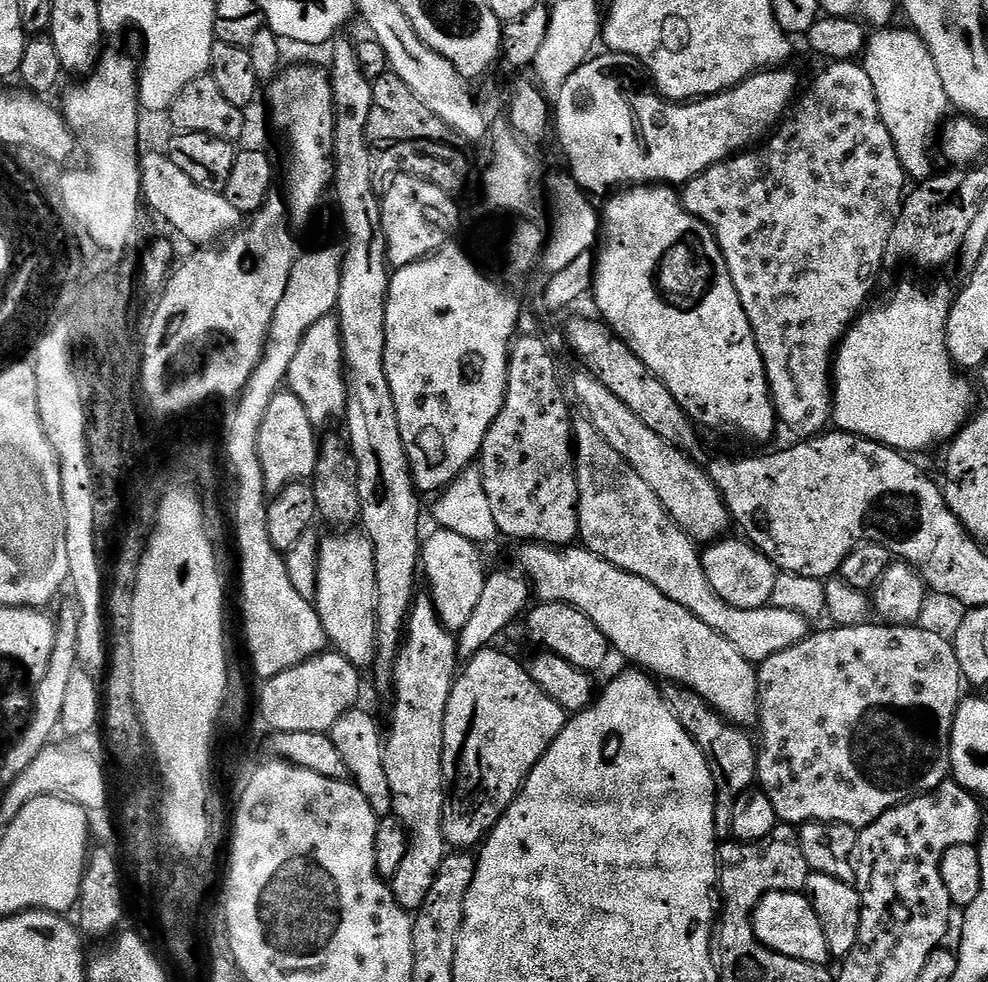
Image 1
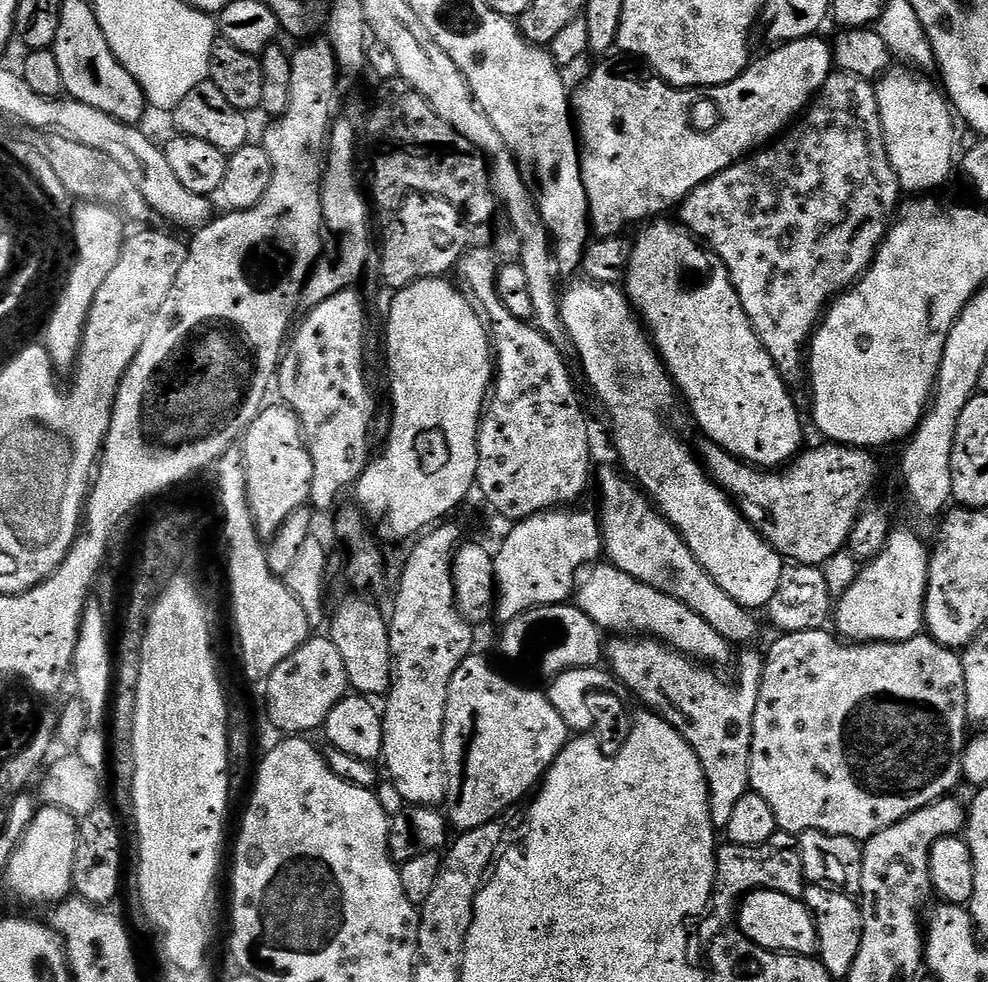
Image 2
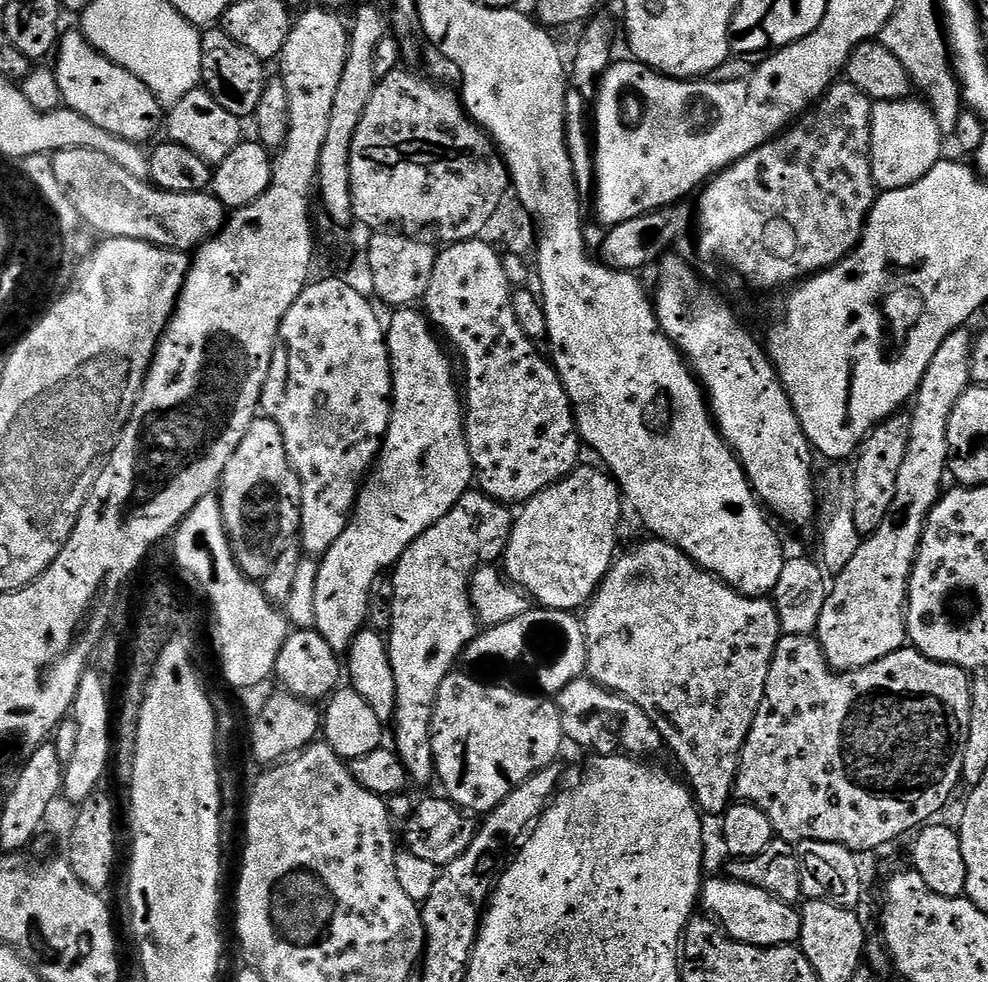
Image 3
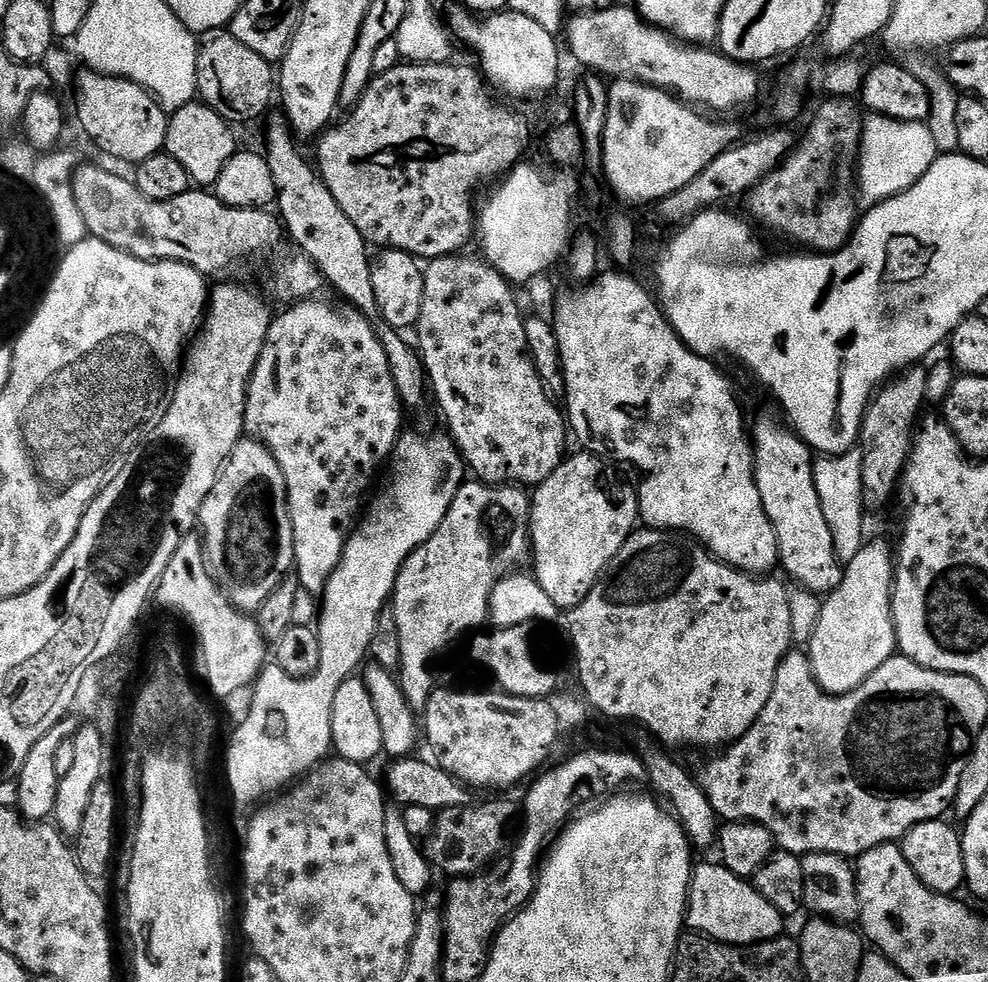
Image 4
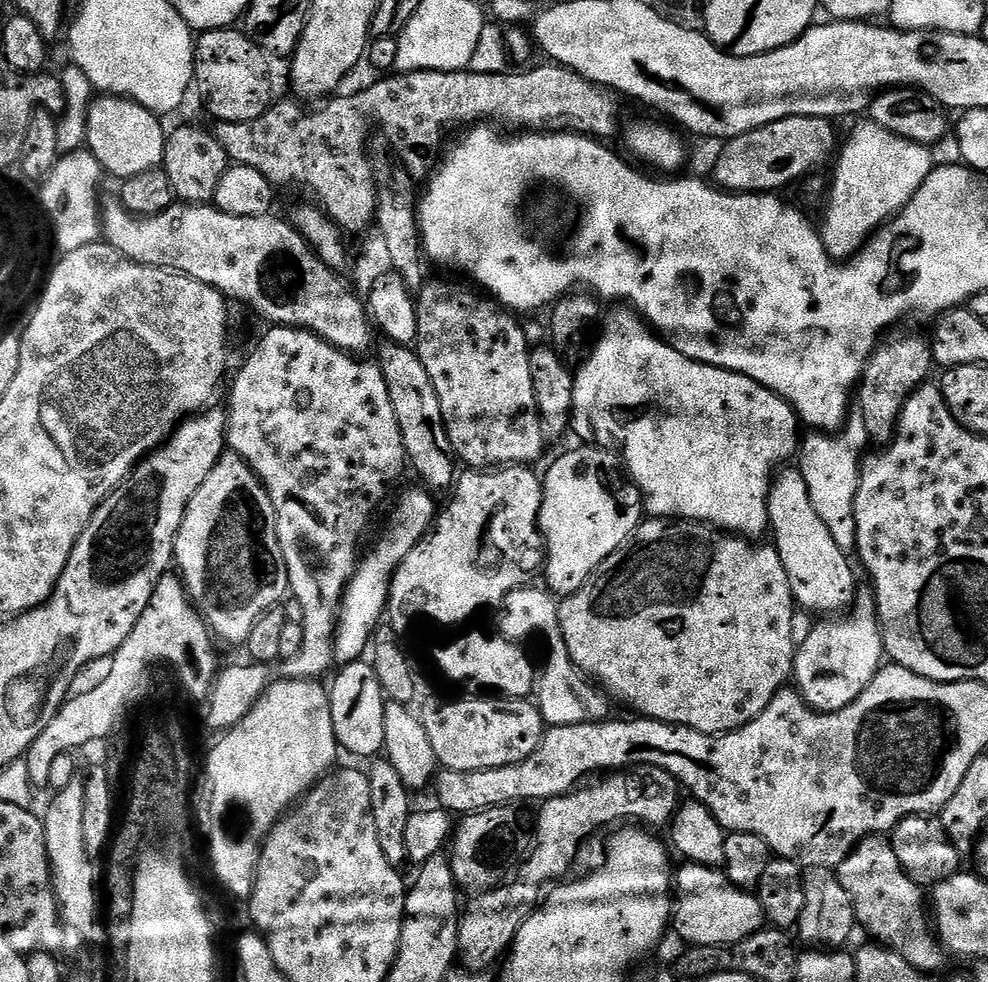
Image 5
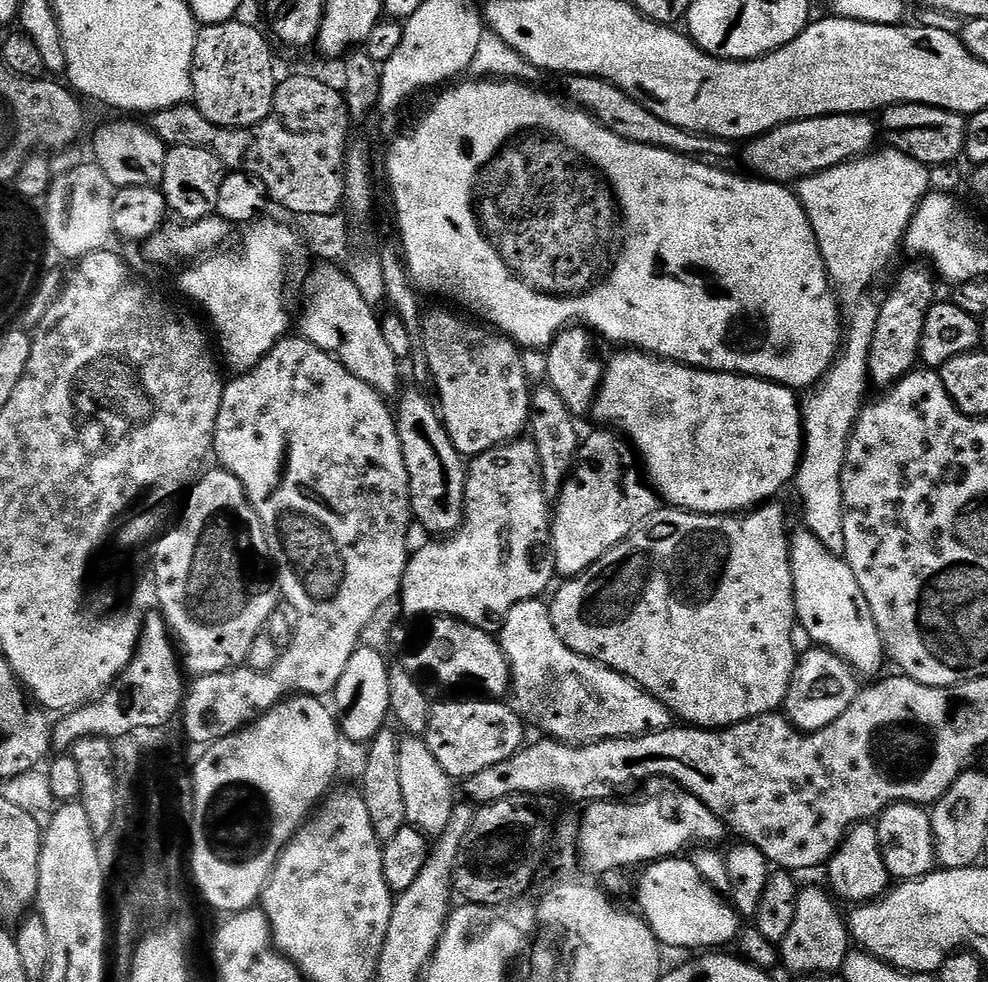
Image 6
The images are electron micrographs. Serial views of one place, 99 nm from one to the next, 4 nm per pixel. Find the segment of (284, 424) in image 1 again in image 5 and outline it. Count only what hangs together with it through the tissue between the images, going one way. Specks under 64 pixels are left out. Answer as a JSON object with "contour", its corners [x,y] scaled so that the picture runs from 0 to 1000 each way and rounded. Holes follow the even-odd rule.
{"contour":[[[228,459],[217,479],[213,479],[209,491],[204,491],[196,507],[192,507],[192,515],[188,515],[184,536],[178,545],[176,578],[186,593],[191,611],[206,628],[211,643],[220,653],[228,652],[231,656],[250,657],[254,640],[264,627],[293,606],[291,581],[281,552],[279,520],[273,511],[273,503],[258,479],[240,460]]]}

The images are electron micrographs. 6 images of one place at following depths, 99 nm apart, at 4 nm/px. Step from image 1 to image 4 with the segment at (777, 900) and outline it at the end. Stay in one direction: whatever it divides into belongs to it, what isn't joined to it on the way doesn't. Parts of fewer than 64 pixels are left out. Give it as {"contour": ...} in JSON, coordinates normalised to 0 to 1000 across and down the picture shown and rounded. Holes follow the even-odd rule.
{"contour":[[[728,878],[705,879],[696,899],[696,927],[694,941],[701,950],[712,951],[718,957],[732,961],[770,961],[786,956],[794,945],[795,930],[784,925],[770,910],[764,899],[754,893],[744,892]]]}

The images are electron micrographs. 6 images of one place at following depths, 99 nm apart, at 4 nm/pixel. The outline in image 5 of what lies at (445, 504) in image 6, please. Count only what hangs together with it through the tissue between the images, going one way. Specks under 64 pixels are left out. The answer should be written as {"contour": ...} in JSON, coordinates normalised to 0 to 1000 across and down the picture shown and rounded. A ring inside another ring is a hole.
{"contour":[[[386,345],[383,370],[391,385],[391,397],[395,397],[395,410],[399,413],[399,426],[403,426],[403,438],[407,438],[407,450],[412,471],[425,484],[424,492],[434,498],[459,496],[464,485],[464,469],[455,454],[451,430],[447,426],[447,413],[431,373],[414,351]]]}

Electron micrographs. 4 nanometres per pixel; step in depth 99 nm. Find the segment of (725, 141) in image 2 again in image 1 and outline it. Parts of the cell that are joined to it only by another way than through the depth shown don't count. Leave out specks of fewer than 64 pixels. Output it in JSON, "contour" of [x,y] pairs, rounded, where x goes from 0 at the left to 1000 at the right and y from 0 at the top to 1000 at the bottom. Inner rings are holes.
{"contour":[[[612,52],[610,54],[611,57],[607,56],[600,56],[577,79],[573,79],[573,84],[562,95],[563,102],[561,98],[561,138],[563,134],[564,141],[567,142],[567,151],[571,154],[572,161],[575,162],[574,174],[583,182],[583,186],[587,188],[591,196],[595,198],[601,198],[601,196],[615,198],[620,193],[631,193],[637,189],[691,189],[696,187],[719,169],[723,169],[727,165],[736,163],[754,153],[760,152],[762,149],[768,148],[795,121],[796,115],[799,113],[798,105],[802,101],[803,105],[811,93],[810,81],[801,73],[801,68],[785,67],[780,71],[766,73],[764,77],[753,81],[752,85],[735,94],[729,94],[726,98],[714,98],[712,102],[701,102],[699,104],[681,104],[673,102],[671,98],[663,93],[651,94],[638,78],[632,77],[631,71],[623,69],[623,65],[633,64],[634,61],[634,58],[629,53]]]}

